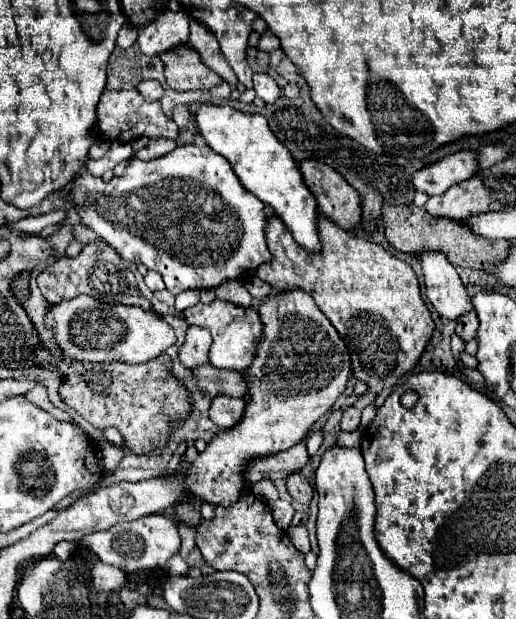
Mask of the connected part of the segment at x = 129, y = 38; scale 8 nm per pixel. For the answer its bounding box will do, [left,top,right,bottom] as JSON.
[117,23,137,49]

